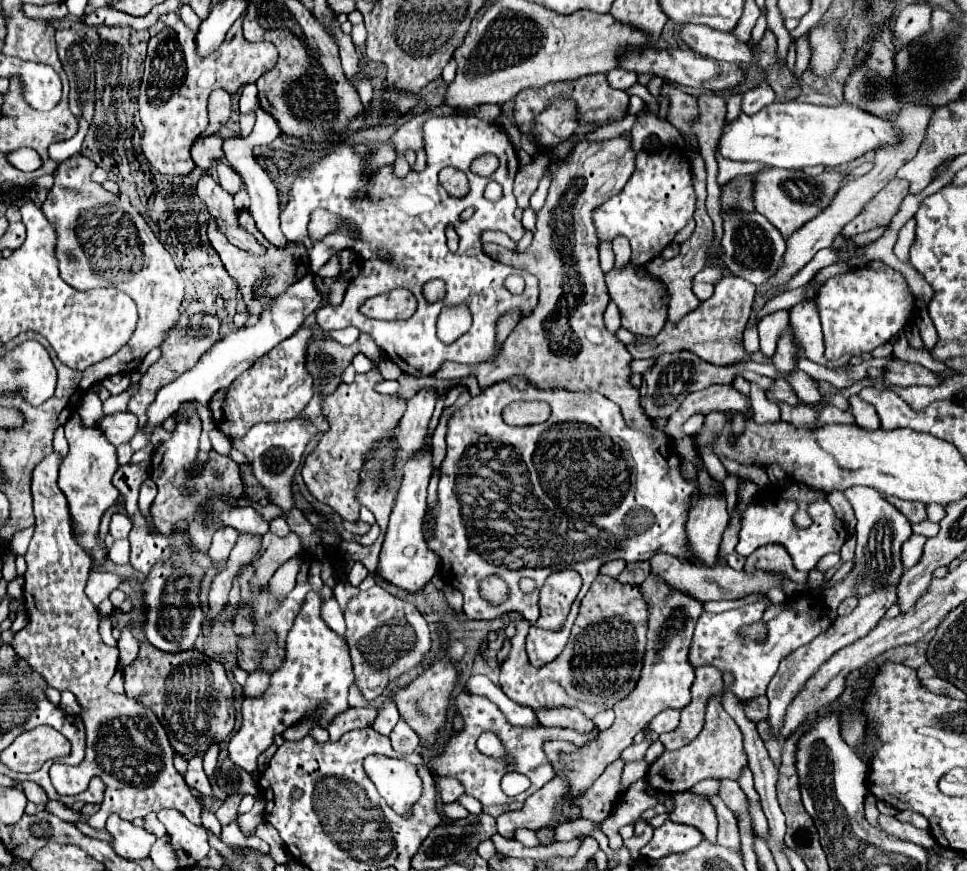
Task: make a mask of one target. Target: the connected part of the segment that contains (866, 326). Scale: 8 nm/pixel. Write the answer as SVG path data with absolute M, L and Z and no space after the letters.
M864 266L828 278L816 294L816 304L824 330L826 358L838 360L858 352L872 352L876 346L886 344L894 334L904 330L916 302L900 272L888 266L880 270Z

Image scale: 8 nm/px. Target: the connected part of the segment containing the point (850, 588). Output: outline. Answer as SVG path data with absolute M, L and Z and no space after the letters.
M852 486L846 490L846 498L850 500L858 518L858 524L856 524L858 546L856 546L856 558L854 558L856 566L842 582L834 584L830 590L824 592L824 606L830 618L836 618L836 608L844 598L856 596L856 594L864 596L876 590L876 586L886 586L888 582L900 582L904 572L902 560L900 560L900 548L912 534L908 518L896 506L886 502L886 498L878 490L870 486Z

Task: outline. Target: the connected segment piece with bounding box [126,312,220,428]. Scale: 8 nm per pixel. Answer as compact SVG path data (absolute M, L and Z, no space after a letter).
M192 314L192 316L180 316L178 324L172 326L172 330L166 332L164 336L164 342L160 344L160 352L162 356L158 358L158 362L154 362L148 372L142 376L140 384L138 384L138 390L134 392L134 396L130 398L128 402L128 408L126 412L134 414L140 422L140 428L144 428L144 424L148 422L148 408L150 404L154 402L156 398L156 392L166 386L168 382L172 382L172 378L176 378L176 374L184 374L184 370L188 370L188 366L192 366L192 362L196 362L196 358L200 358L200 354L204 354L204 350L208 350L208 346L212 346L212 342L218 342L220 340L220 320L216 316L210 316L210 314Z

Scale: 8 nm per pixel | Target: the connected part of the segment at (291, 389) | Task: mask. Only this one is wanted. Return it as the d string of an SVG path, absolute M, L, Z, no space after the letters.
M300 326L300 330L276 346L268 358L260 358L252 370L246 370L228 390L218 390L210 400L210 412L216 422L216 428L224 432L226 438L244 438L244 434L258 422L284 422L288 418L296 418L300 408L304 408L314 396L312 376L306 370L308 360L308 344L314 340L324 340L326 334L322 330L314 330L310 326Z

